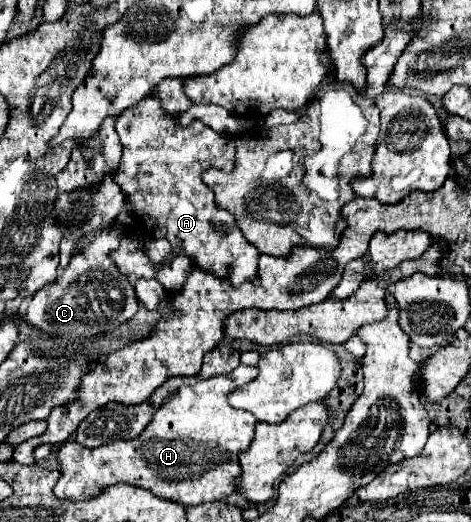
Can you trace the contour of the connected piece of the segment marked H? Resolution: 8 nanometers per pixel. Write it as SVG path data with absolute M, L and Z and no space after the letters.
M239 365L231 377L213 377L199 381L195 385L187 385L179 393L175 393L153 417L153 421L147 425L145 433L133 441L111 441L109 445L101 445L101 449L85 449L77 441L67 441L59 449L59 465L63 471L63 477L55 485L55 495L61 499L89 499L101 493L101 489L115 485L115 483L129 483L143 489L153 491L161 499L169 499L181 505L203 505L211 501L223 501L229 495L237 493L237 481L241 477L241 465L239 465L239 453L245 451L255 433L257 419L247 413L233 409L227 403L227 395L253 379L257 379L257 365Z

